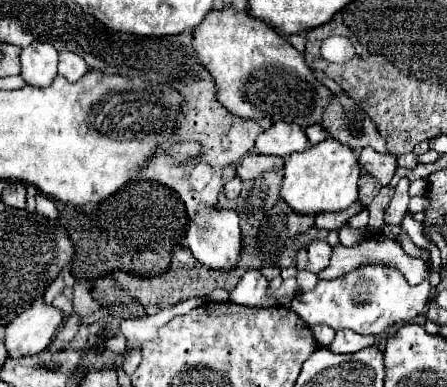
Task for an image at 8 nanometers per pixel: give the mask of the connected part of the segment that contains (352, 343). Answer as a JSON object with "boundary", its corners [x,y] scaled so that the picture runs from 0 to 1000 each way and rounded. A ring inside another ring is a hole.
{"boundary":[[[754,853],[745,884],[736,889],[736,904],[749,915],[785,915],[785,910],[803,910],[808,899],[821,899],[830,889],[839,889],[834,868],[808,868],[785,853]]]}

